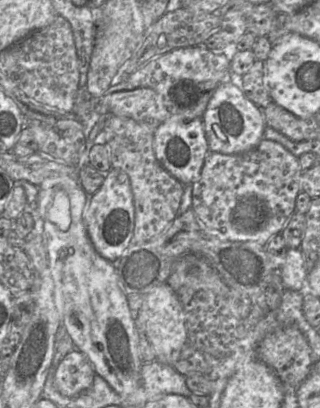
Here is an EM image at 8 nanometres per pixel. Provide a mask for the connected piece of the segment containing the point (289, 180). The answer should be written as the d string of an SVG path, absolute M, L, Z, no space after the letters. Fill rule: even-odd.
M265 138L255 148L240 154L229 155L210 151L199 179L191 184L191 208L203 228L218 238L265 245L274 235L281 233L291 215L296 211L296 198L302 191L302 172L295 155L280 143Z

